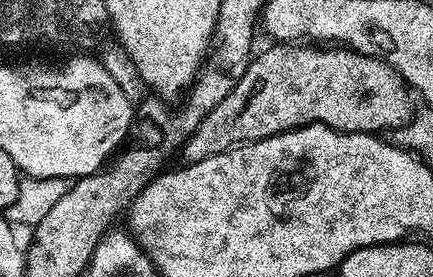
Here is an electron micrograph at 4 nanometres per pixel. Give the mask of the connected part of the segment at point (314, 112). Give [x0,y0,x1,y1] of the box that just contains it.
[181,43,412,165]

